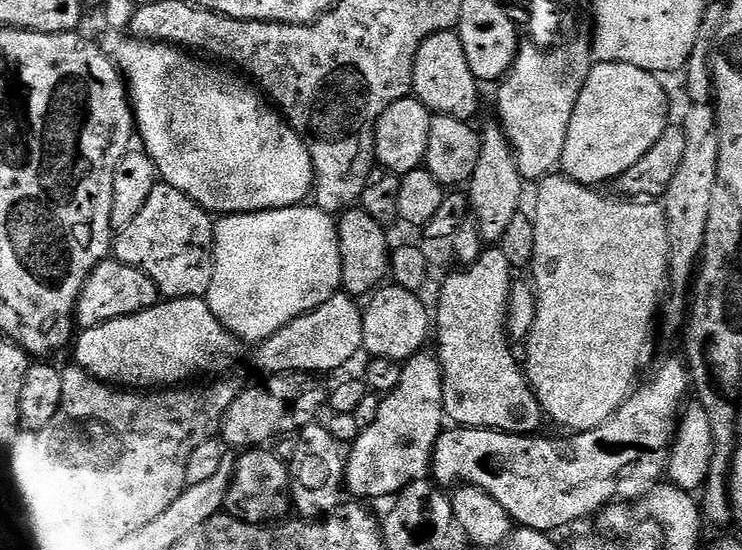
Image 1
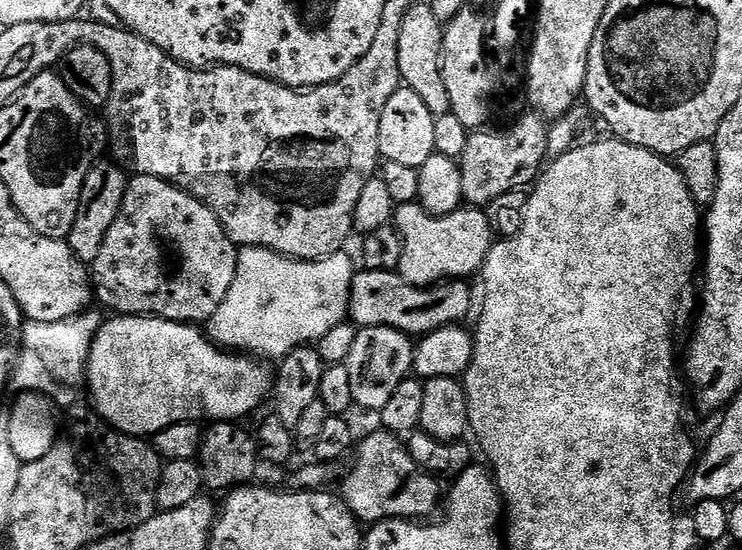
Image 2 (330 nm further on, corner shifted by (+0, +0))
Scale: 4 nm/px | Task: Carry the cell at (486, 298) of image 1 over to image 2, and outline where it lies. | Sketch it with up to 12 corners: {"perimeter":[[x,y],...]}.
{"perimeter":[[397,207],[402,262],[415,288],[481,271],[494,243],[487,211],[432,216]]}

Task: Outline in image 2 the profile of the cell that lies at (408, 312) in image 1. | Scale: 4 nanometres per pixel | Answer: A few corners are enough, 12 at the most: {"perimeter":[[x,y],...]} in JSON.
{"perimeter":[[361,328],[350,350],[357,409],[379,413],[413,375],[413,337]]}

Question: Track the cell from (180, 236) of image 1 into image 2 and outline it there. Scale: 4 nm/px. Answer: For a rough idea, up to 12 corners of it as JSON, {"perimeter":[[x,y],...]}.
{"perimeter":[[133,175],[90,265],[116,314],[211,320],[237,245],[205,204]]}

